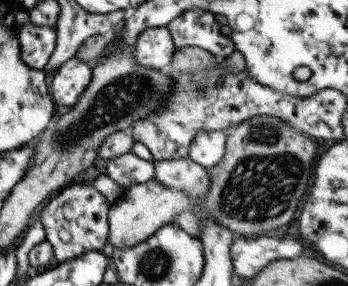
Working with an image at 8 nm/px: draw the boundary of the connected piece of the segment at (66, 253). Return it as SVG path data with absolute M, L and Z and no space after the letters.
M74 184L63 188L40 211L44 239L51 244L58 262L73 259L89 250L101 250L108 235L107 213L110 206L93 186Z

